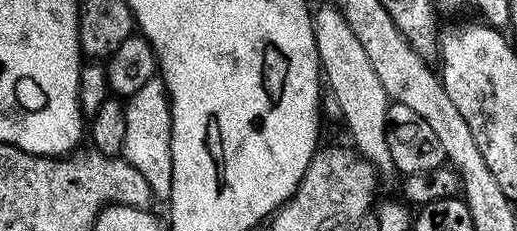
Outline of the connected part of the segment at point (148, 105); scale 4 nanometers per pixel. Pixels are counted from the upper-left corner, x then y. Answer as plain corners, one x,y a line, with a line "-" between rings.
162,79
145,82
125,104
125,146
123,159
145,178
152,197
170,197
173,186
173,158
171,157
171,100

